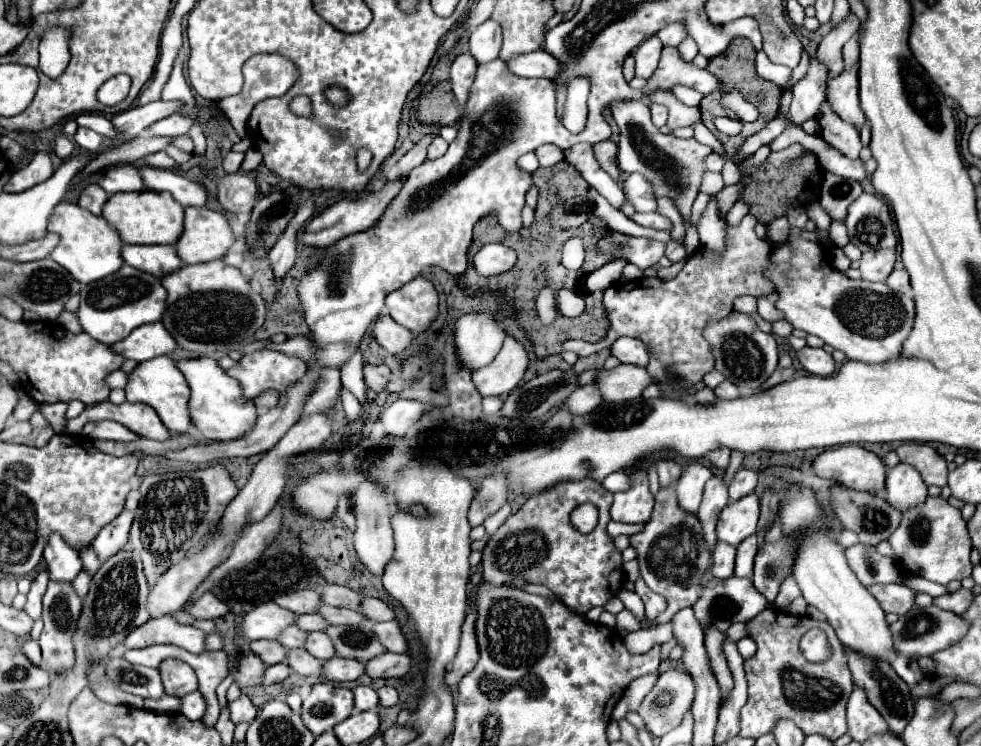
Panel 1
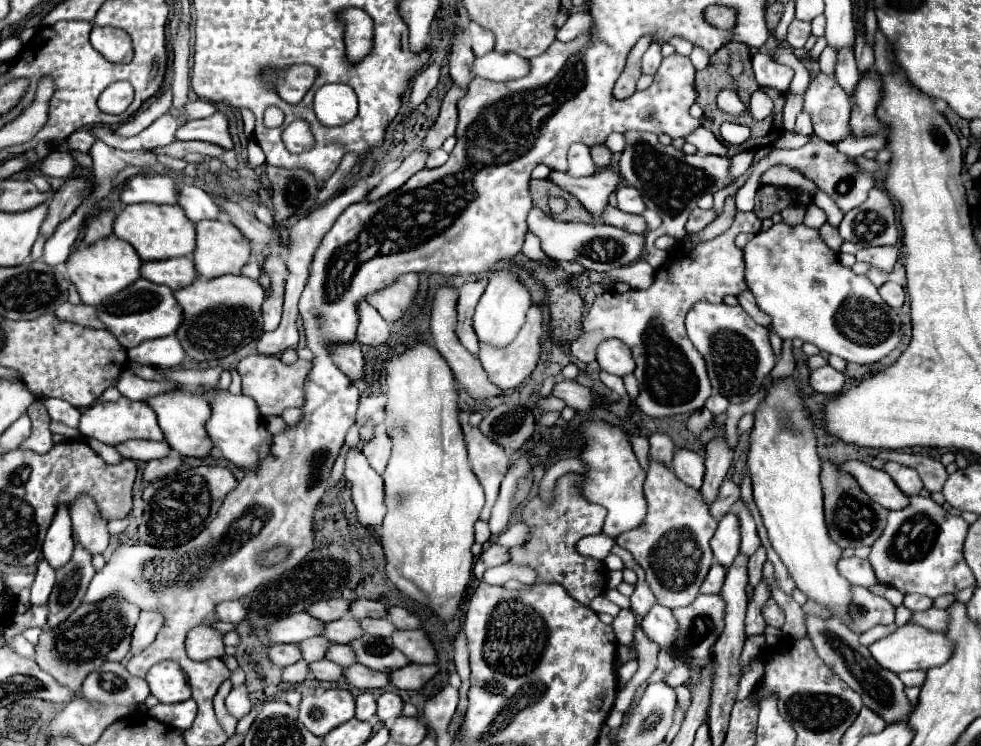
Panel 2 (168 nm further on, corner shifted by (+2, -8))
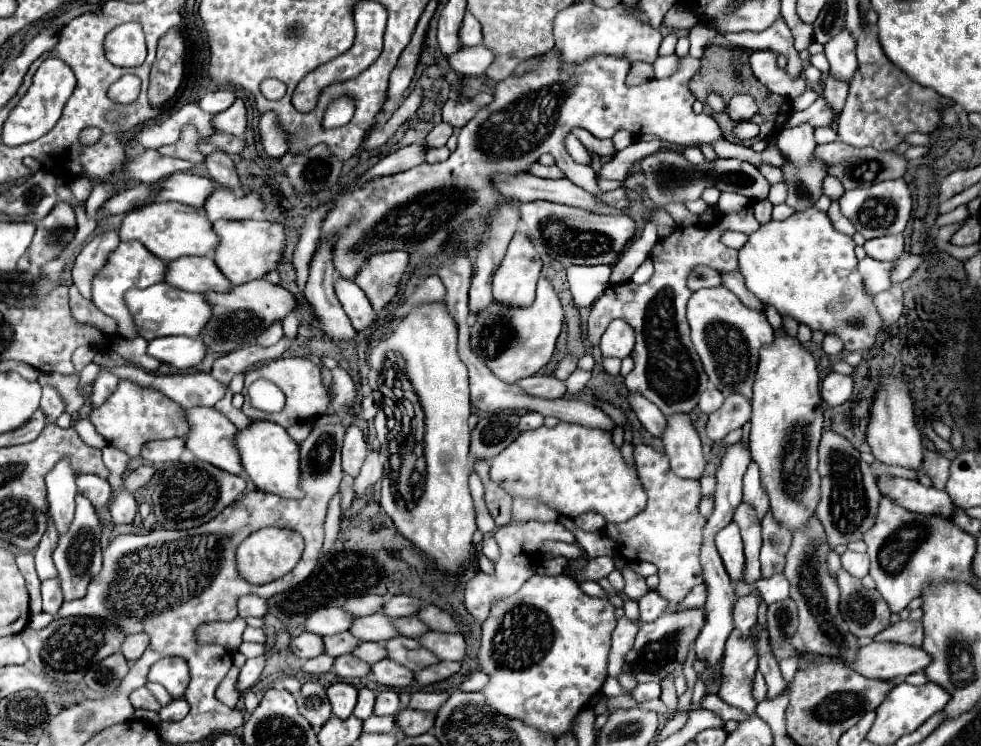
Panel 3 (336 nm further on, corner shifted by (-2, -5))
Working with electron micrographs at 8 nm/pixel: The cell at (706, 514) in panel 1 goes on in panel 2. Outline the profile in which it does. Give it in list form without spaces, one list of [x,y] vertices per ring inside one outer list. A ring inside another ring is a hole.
[[[722,434],[722,440],[718,440],[718,444],[710,444],[710,448],[706,448],[704,464],[706,464],[706,476],[704,476],[700,494],[704,502],[710,506],[718,498],[720,486],[732,464],[732,450],[726,446],[724,434]]]

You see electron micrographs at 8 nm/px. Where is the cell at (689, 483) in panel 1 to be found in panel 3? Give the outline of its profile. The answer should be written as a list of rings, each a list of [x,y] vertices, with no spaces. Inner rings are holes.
[[[688,413],[666,415],[666,429],[662,433],[664,453],[670,459],[670,469],[678,477],[700,479],[706,459],[700,437]]]

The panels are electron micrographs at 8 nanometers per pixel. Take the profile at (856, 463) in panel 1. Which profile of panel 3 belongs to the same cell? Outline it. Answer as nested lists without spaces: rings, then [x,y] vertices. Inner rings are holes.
[[[882,477],[878,479],[878,487],[882,493],[890,493],[898,505],[914,513],[930,513],[952,519],[954,503],[950,501],[946,491],[938,491],[934,487],[924,487],[916,479],[898,479],[898,477]]]

